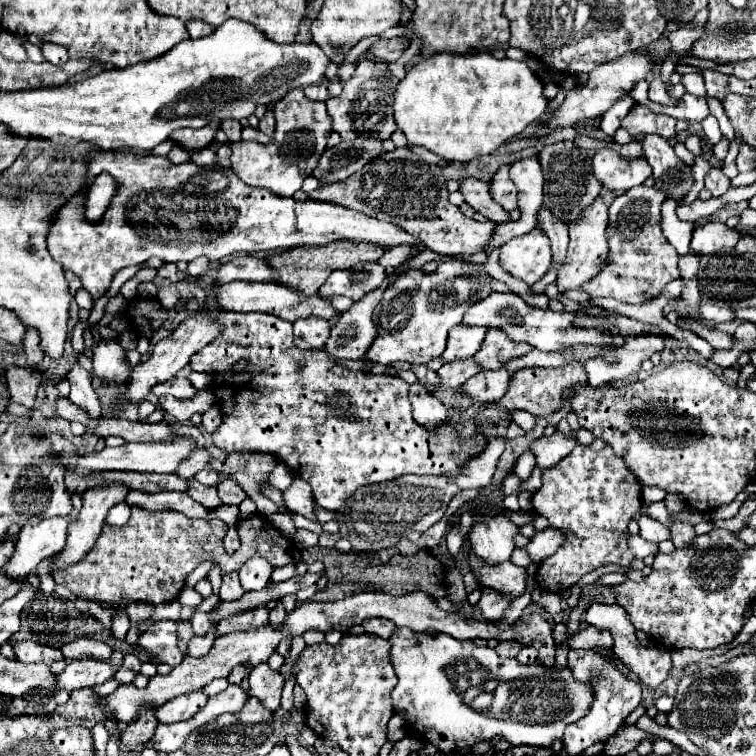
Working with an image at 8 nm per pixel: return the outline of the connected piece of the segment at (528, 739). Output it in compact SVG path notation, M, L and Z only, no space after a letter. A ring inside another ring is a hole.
M397 628L391 642L391 658L397 672L397 686L391 692L393 708L399 712L407 726L419 732L427 742L435 744L441 752L453 752L469 748L481 740L503 736L509 744L551 746L555 738L563 738L567 724L579 720L591 704L591 688L583 682L575 682L571 672L547 670L543 666L523 666L515 658L501 658L491 648L479 648L471 640L457 640L449 634L427 634ZM479 698L487 698L487 706L477 704Z

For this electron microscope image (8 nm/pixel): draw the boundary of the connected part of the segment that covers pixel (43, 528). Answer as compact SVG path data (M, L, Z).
M71 494L71 502L73 502L71 514L45 518L43 522L39 522L35 526L27 524L21 528L15 554L3 568L11 578L17 578L17 580L27 578L31 574L31 570L35 570L43 558L53 556L63 550L65 540L67 540L67 528L81 510L80 494Z

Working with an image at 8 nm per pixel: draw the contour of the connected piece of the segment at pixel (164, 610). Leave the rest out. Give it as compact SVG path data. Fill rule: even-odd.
M171 601L171 603L162 603L156 605L154 608L154 615L141 624L141 632L145 632L149 629L154 621L157 622L163 619L171 619L177 621L180 619L181 605L177 601Z

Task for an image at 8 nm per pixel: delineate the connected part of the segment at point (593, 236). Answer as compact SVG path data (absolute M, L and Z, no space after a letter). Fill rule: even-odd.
M597 196L589 208L585 208L579 218L575 218L571 222L571 228L569 228L569 252L567 252L567 258L565 258L565 264L561 266L559 270L559 278L557 278L557 288L559 292L565 292L565 290L577 290L583 282L587 282L589 278L593 278L605 258L607 258L607 236L605 236L605 230L607 230L607 206L603 204L603 198Z

